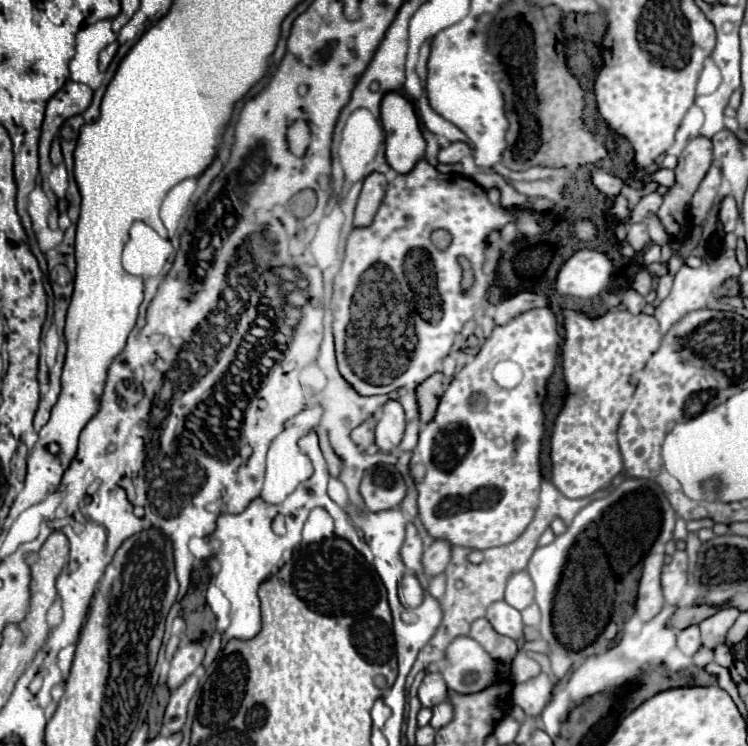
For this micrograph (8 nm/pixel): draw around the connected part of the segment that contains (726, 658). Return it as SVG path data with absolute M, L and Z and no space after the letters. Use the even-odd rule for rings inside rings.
M722 644L722 646L718 646L718 648L714 650L714 662L716 662L716 664L720 664L720 666L726 666L726 668L730 668L730 666L732 666L730 648L728 648L726 644Z

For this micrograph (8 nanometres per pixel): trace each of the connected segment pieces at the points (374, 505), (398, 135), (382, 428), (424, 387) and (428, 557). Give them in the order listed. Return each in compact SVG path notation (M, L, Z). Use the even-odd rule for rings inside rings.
M378 464L372 470L366 470L360 484L360 494L370 512L398 508L406 496L406 484L400 472L390 464Z
M390 92L384 96L382 100L382 126L384 126L384 132L386 132L386 162L390 164L390 168L398 174L408 174L418 160L424 158L424 136L420 136L420 126L418 126L418 120L416 120L416 114L414 114L414 106L398 92Z
M386 402L386 406L382 408L382 418L376 426L376 446L380 448L380 452L388 454L394 448L398 448L404 436L404 424L404 408L400 406L400 402Z
M440 372L432 374L430 378L426 378L418 386L416 396L418 396L418 404L420 404L420 420L422 420L422 424L428 424L434 418L442 394L444 394L444 386L442 386L442 374Z
M434 540L426 550L424 550L424 570L428 578L434 578L436 574L442 574L450 562L452 556L452 544L448 540Z

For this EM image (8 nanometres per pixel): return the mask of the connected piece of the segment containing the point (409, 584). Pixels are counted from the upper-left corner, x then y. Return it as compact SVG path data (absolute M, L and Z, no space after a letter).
M414 574L404 576L398 596L400 596L400 602L402 602L406 608L414 608L414 606L418 606L418 604L422 602L424 590L422 590L422 586L420 586L420 582L418 582L418 578L416 578Z

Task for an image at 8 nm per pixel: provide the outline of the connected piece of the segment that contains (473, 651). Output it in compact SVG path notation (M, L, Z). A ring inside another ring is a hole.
M470 636L456 638L446 652L444 682L460 694L474 694L496 680L496 660Z

